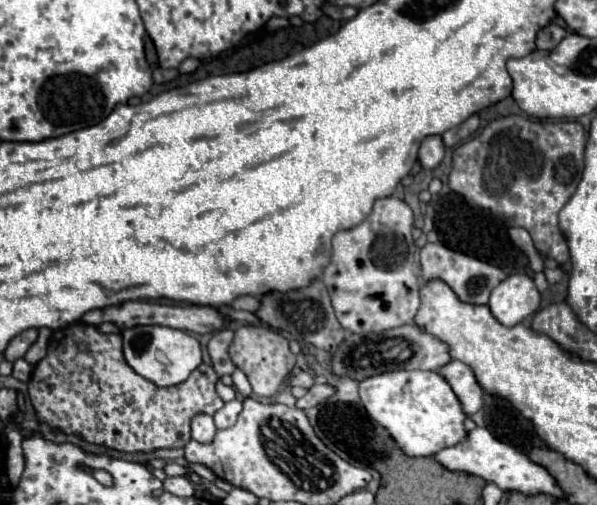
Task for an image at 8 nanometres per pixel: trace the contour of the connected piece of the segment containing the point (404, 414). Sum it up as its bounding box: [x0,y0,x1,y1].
[360,364,466,456]

